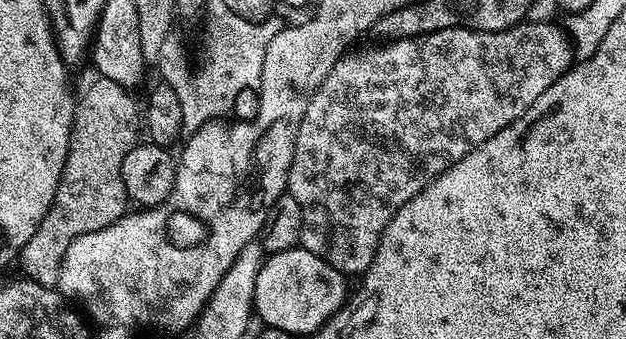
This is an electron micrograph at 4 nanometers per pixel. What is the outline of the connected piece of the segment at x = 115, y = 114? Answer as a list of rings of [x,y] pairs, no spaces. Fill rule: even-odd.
[[[101,76],[77,99],[74,107],[74,127],[70,133],[70,151],[56,188],[50,210],[36,228],[32,240],[24,244],[20,255],[22,270],[31,282],[57,287],[60,264],[68,244],[88,232],[108,228],[128,210],[128,199],[121,171],[124,156],[135,146],[140,134],[140,108],[134,104],[129,89],[116,80]]]

